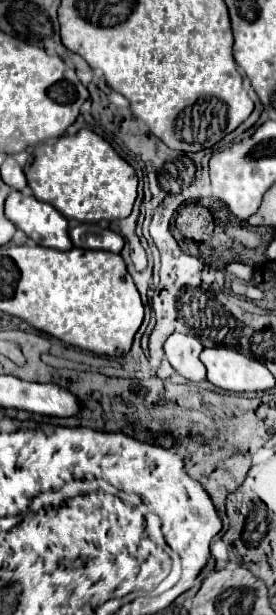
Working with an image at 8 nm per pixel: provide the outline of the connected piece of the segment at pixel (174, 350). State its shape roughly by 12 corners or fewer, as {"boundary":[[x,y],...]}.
{"boundary":[[171,334],[165,358],[183,378],[205,380],[195,336]]}

